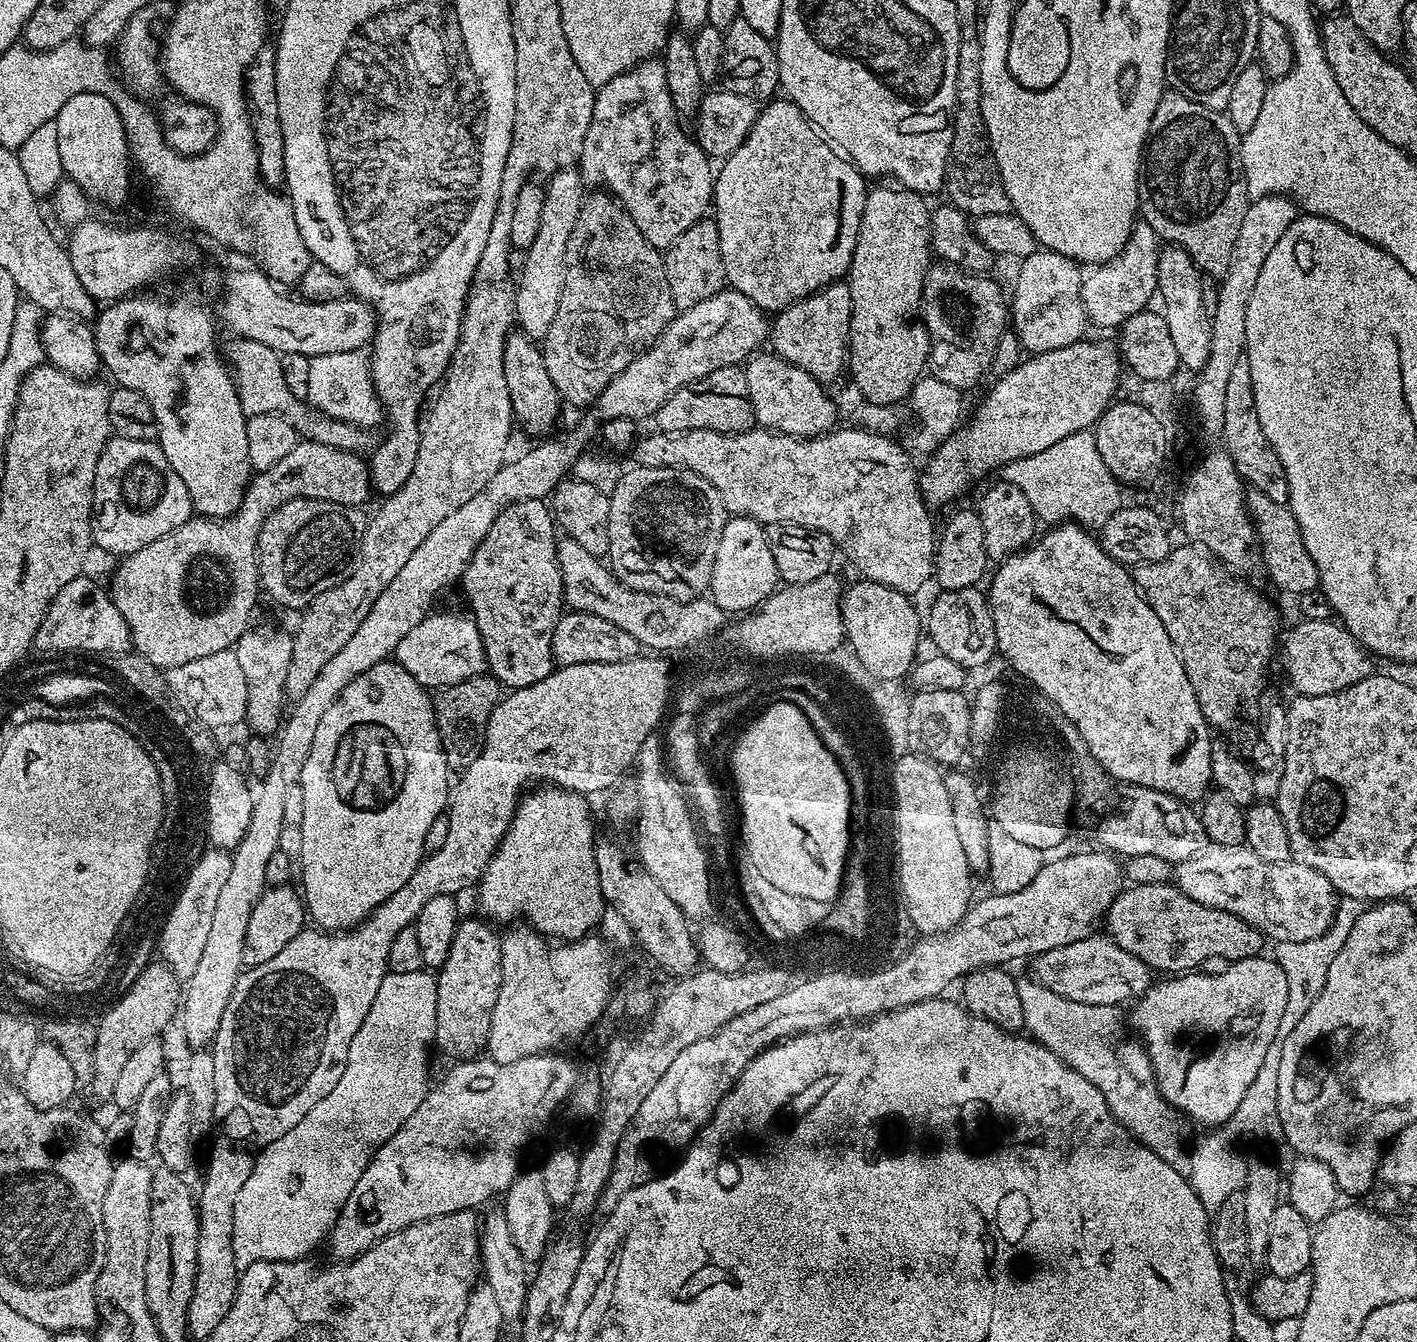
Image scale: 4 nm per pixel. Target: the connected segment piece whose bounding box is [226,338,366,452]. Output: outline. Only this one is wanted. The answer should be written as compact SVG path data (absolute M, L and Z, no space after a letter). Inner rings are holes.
M232 338L229 341L226 363L236 382L236 393L242 402L245 416L269 414L284 416L292 424L297 437L322 442L322 446L334 446L347 452L360 450L366 436L365 429L357 424L333 420L325 412L320 412L301 397L295 396L290 386L286 386L286 378L282 378L281 353L275 352L270 346L262 346L262 342L254 342L250 338Z

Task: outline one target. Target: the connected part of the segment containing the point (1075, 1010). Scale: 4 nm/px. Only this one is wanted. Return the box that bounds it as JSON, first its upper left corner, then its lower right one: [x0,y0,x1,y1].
[1018,978,1187,1173]

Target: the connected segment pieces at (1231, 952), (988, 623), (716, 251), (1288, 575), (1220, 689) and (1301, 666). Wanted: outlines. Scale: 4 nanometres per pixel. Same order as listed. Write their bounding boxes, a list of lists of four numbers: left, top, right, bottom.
[[1106,883,1265,974],[926,587,997,670],[663,218,725,309],[1245,490,1320,596],[1131,547,1280,745],[1282,619,1373,696]]

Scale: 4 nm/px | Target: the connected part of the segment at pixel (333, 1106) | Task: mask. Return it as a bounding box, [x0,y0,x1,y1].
[234,970,436,1270]

